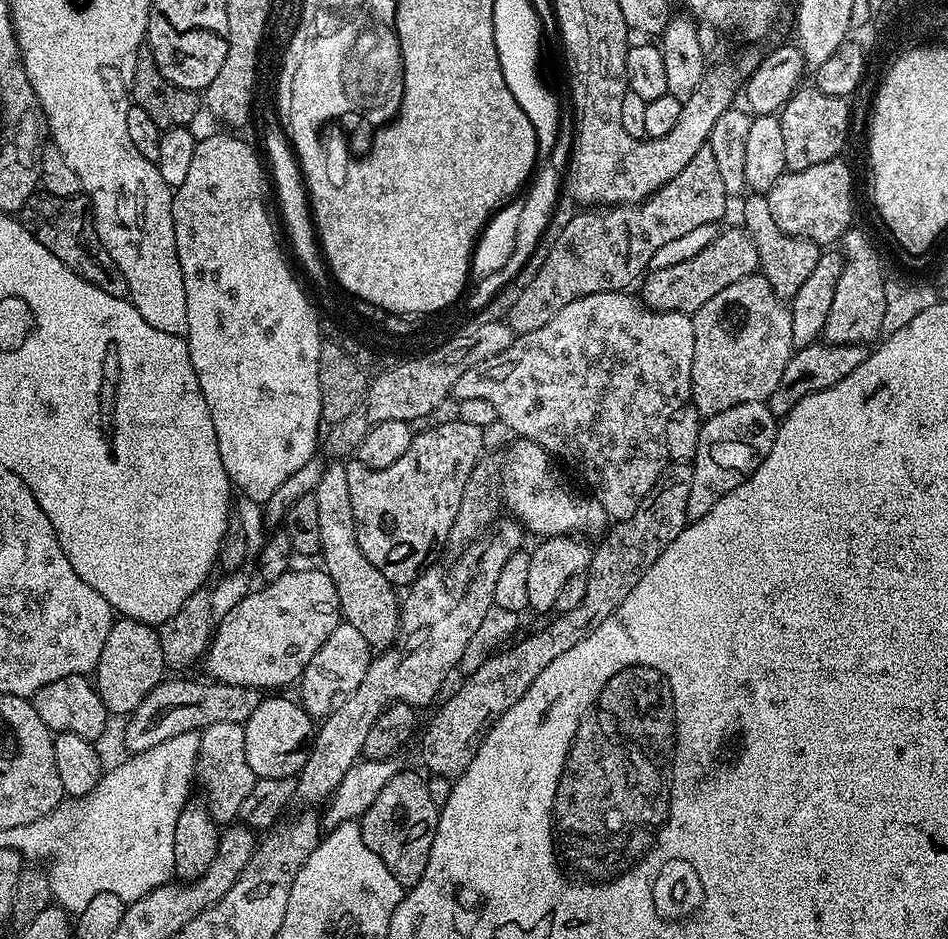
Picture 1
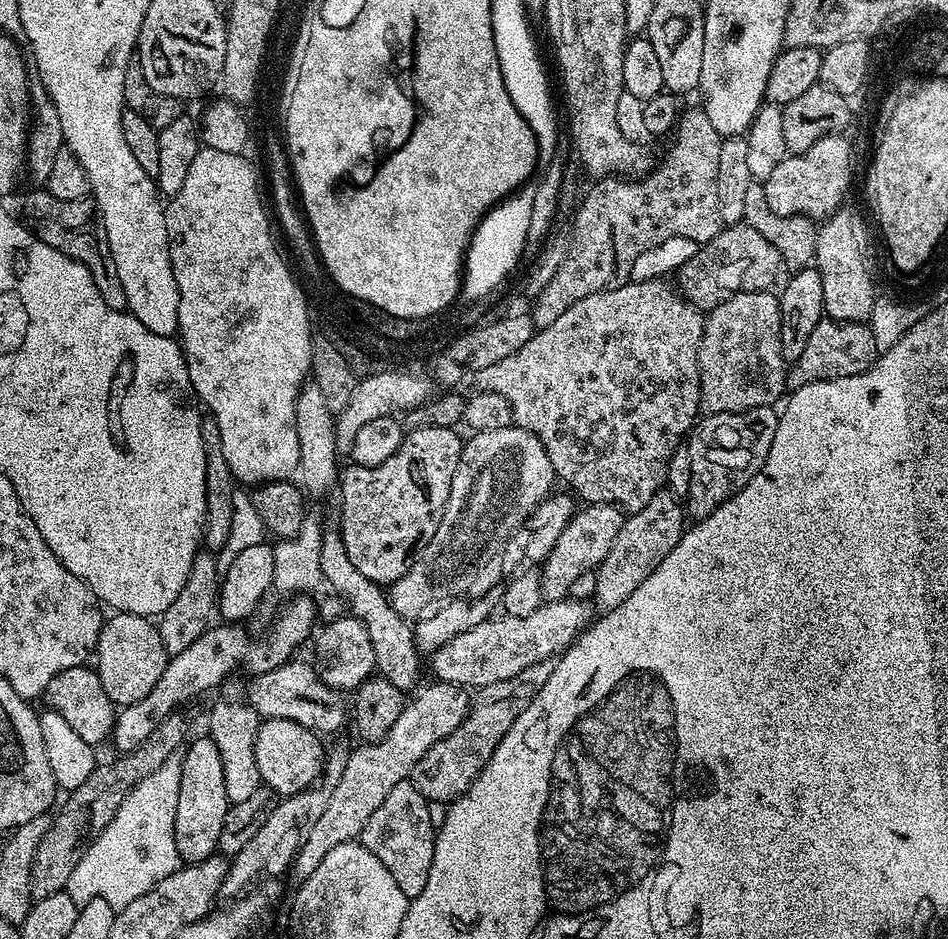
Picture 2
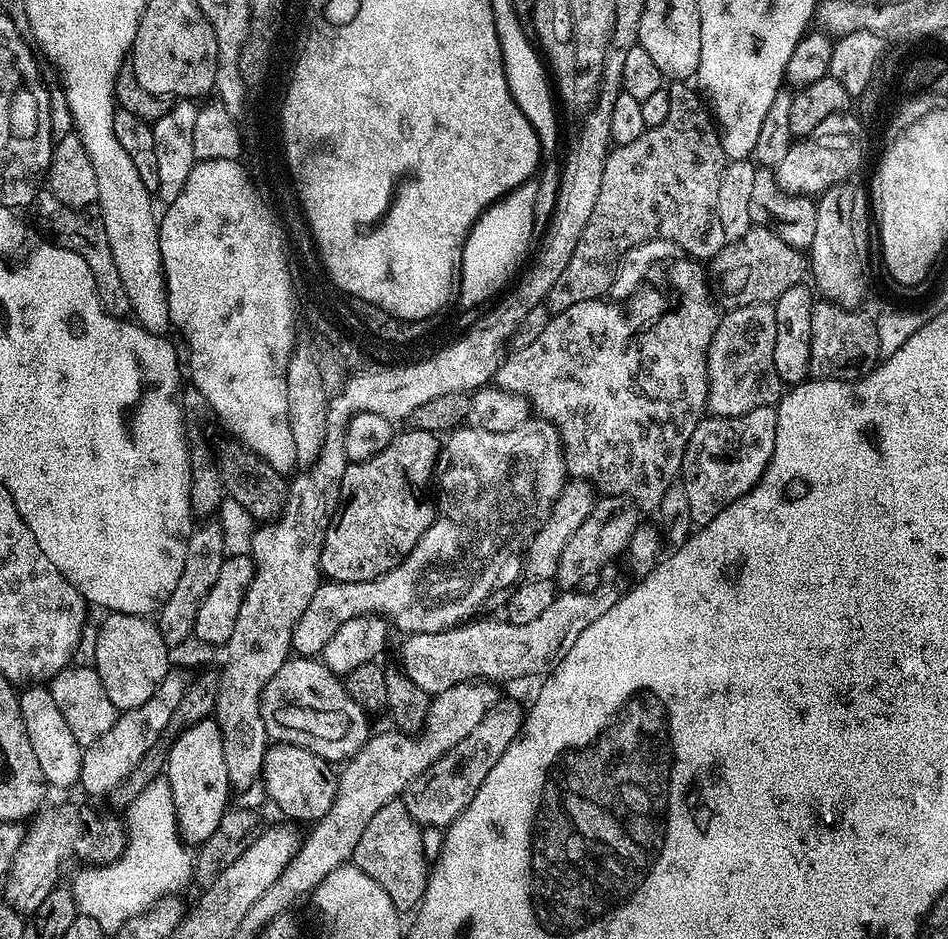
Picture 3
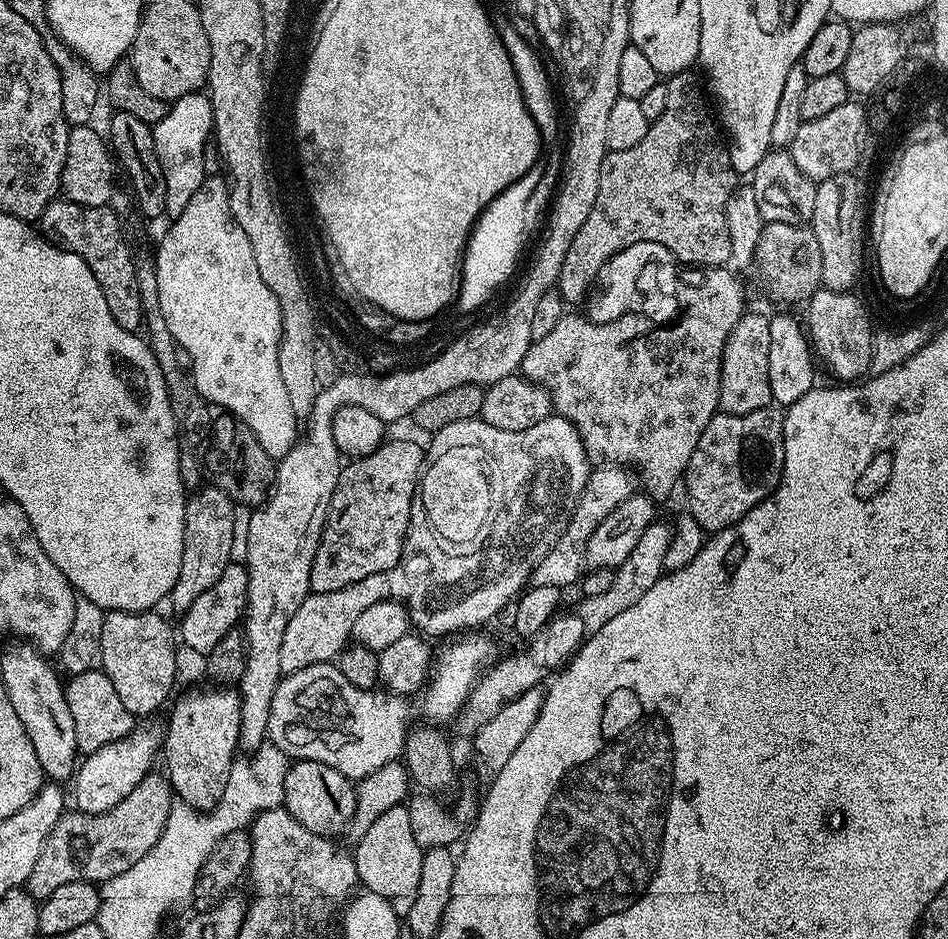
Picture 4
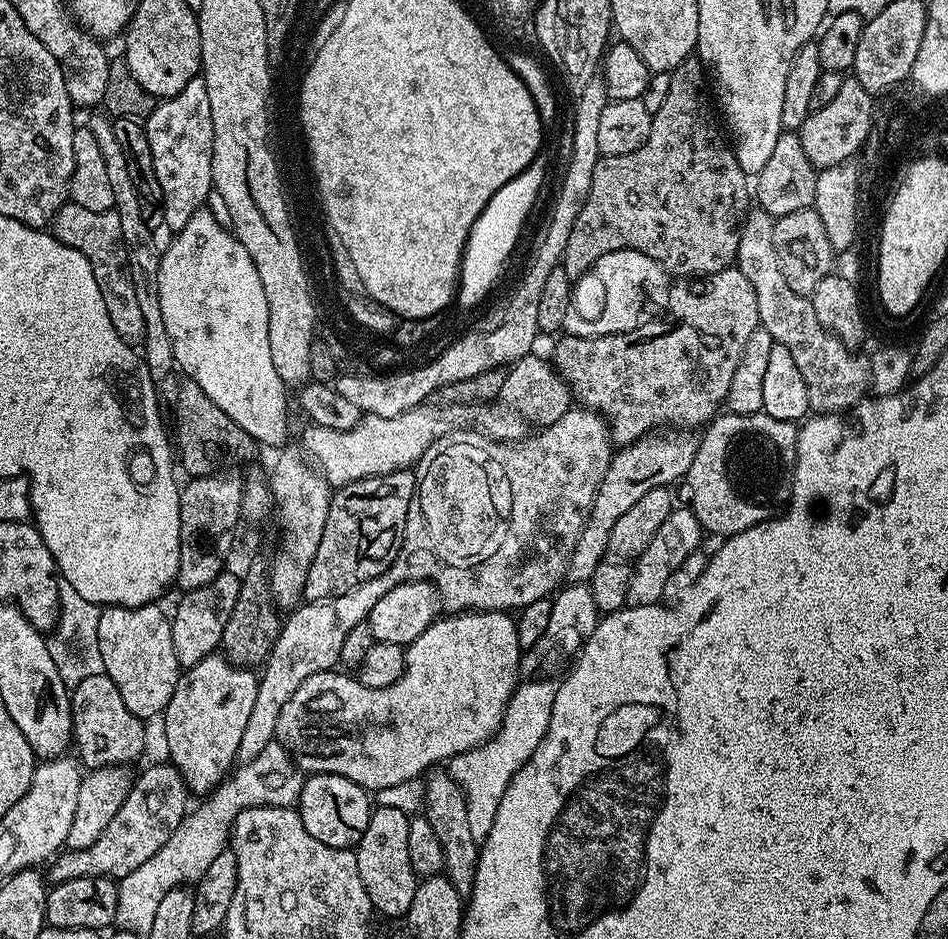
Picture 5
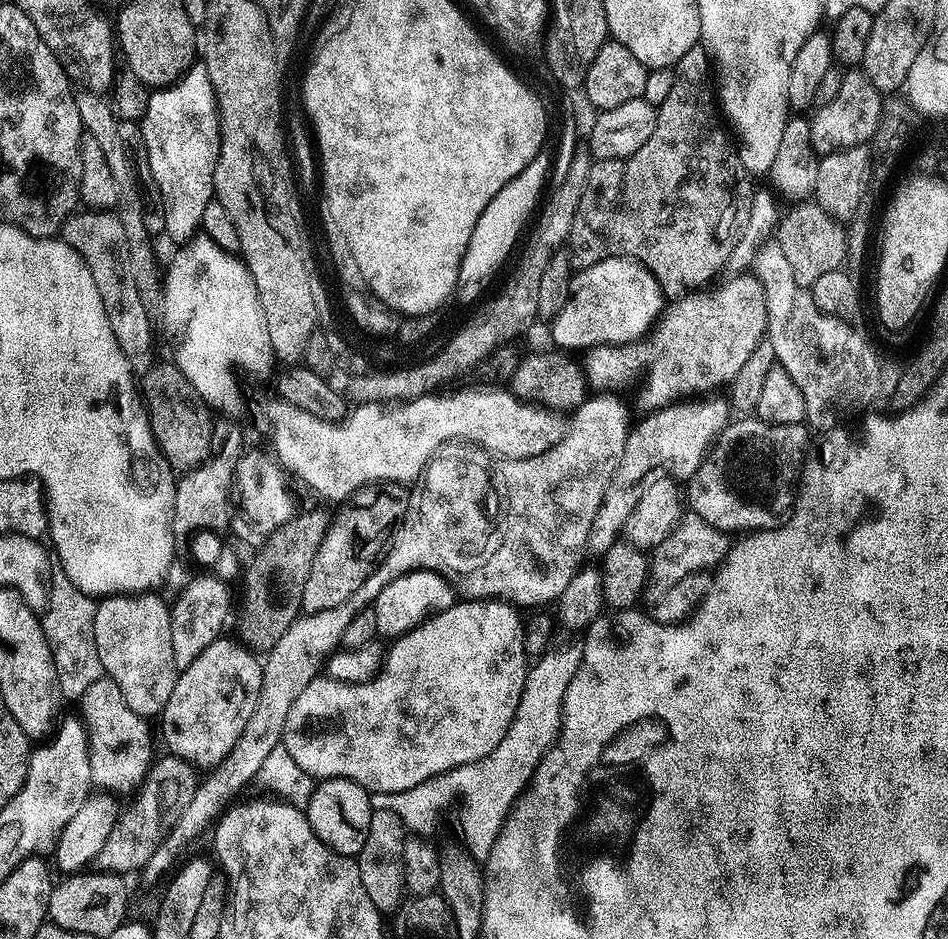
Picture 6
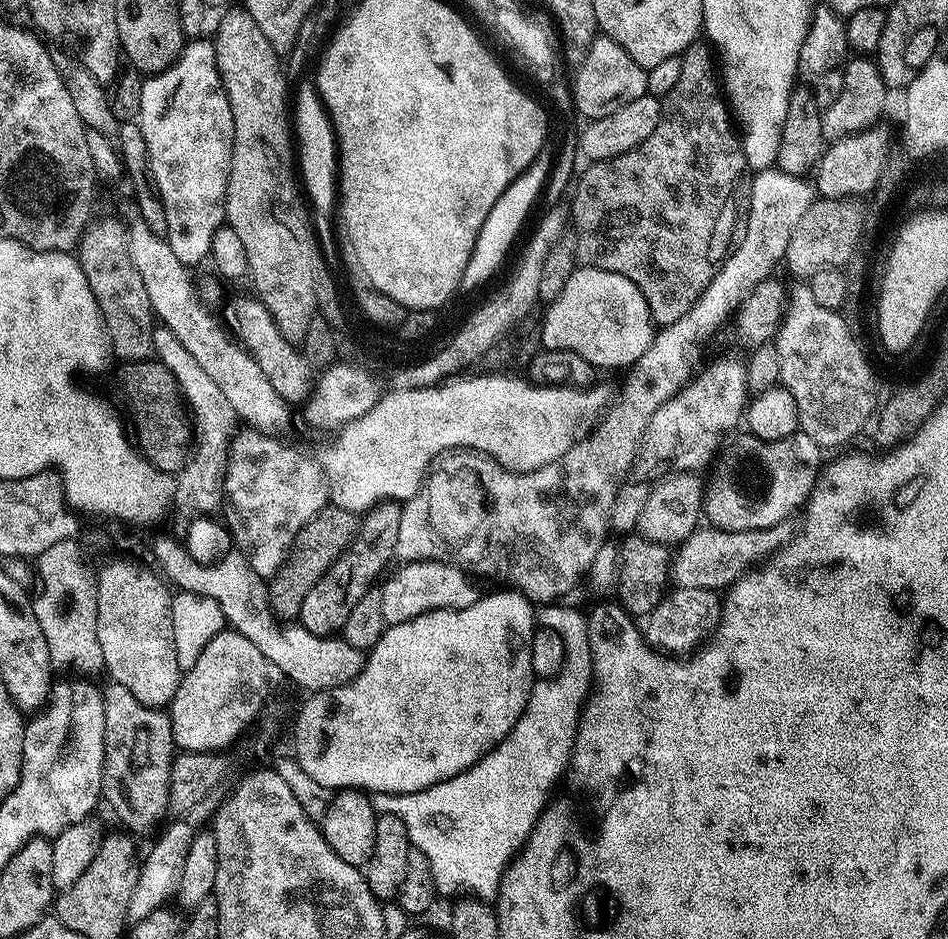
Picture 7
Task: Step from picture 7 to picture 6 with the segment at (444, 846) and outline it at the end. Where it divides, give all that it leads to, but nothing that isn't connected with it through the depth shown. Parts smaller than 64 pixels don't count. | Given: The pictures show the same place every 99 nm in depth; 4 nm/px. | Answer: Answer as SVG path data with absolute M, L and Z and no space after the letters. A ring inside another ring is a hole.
M558 646L551 654L542 656L535 663L534 670L528 673L528 687L522 690L518 714L514 714L514 722L510 722L506 738L502 738L502 742L498 742L498 746L490 750L490 754L486 754L486 758L470 762L466 766L458 766L445 772L443 776L436 776L410 790L375 793L375 807L398 814L404 820L405 829L409 833L428 834L424 832L435 830L436 819L447 806L448 800L457 800L460 803L460 820L464 823L460 828L461 834L468 836L471 832L488 832L489 836L481 844L476 840L470 841L469 850L476 852L481 848L482 853L490 853L493 841L499 838L517 806L517 801L524 796L525 786L532 783L537 768L560 738L566 688L578 674L581 658L582 647Z

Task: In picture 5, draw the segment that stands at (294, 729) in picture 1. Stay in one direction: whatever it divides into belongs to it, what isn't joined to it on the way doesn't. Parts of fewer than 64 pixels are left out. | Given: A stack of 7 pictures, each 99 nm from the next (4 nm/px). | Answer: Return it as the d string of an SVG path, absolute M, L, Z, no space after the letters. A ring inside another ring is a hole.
M314 772L305 779L302 786L298 811L302 818L302 826L306 826L310 838L318 838L318 842L331 848L355 849L362 834L366 834L366 826L374 808L370 803L369 793L362 785L354 783L351 776Z

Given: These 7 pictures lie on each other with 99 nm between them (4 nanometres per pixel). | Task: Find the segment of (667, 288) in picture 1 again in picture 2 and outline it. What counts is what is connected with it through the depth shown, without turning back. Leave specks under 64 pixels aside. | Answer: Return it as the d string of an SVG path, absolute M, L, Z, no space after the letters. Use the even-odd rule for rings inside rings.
M743 222L729 224L721 228L720 233L713 240L705 242L696 251L694 258L690 258L690 262L686 262L686 266L680 268L678 291L695 308L711 310L717 308L731 293L741 291L741 289L746 292L763 292L771 289L773 287L772 283L776 279L778 279L777 281L781 279L780 268L782 269L782 261L778 250L773 244L766 242L766 238L762 238L762 234L758 230L754 230L749 224Z

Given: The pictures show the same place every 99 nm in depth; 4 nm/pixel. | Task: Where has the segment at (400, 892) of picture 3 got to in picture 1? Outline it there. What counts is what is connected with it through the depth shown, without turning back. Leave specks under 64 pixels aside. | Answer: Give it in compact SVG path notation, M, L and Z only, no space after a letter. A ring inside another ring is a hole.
M397 770L394 778L382 786L382 790L358 823L362 830L362 842L386 862L386 870L394 874L400 887L407 890L415 886L426 870L430 858L430 846L436 833L438 809L430 802L427 779L416 772Z

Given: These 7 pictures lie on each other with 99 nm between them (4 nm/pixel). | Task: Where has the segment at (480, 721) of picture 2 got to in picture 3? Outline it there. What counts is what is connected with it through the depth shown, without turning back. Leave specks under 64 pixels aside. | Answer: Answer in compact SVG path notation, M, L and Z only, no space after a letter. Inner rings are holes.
M500 700L489 707L488 712L470 730L462 742L456 746L450 746L417 780L412 781L410 793L412 800L407 801L408 809L414 819L422 826L434 824L436 827L444 828L458 818L458 814L470 806L470 798L478 794L478 786L486 782L486 774L494 770L494 762L502 758L506 746L514 742L514 738L520 732L520 727L524 725L526 715L525 705L515 704L514 701Z

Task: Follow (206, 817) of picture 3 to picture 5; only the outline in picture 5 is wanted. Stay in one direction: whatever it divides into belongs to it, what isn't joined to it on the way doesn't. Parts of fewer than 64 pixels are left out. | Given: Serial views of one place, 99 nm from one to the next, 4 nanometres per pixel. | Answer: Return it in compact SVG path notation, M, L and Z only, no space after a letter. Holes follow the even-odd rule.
M223 654L202 658L193 668L181 671L174 698L165 706L162 721L164 740L168 743L167 759L182 774L189 793L211 794L233 771L240 755L238 742L242 742L250 710L254 710L257 683L255 671L237 668Z

